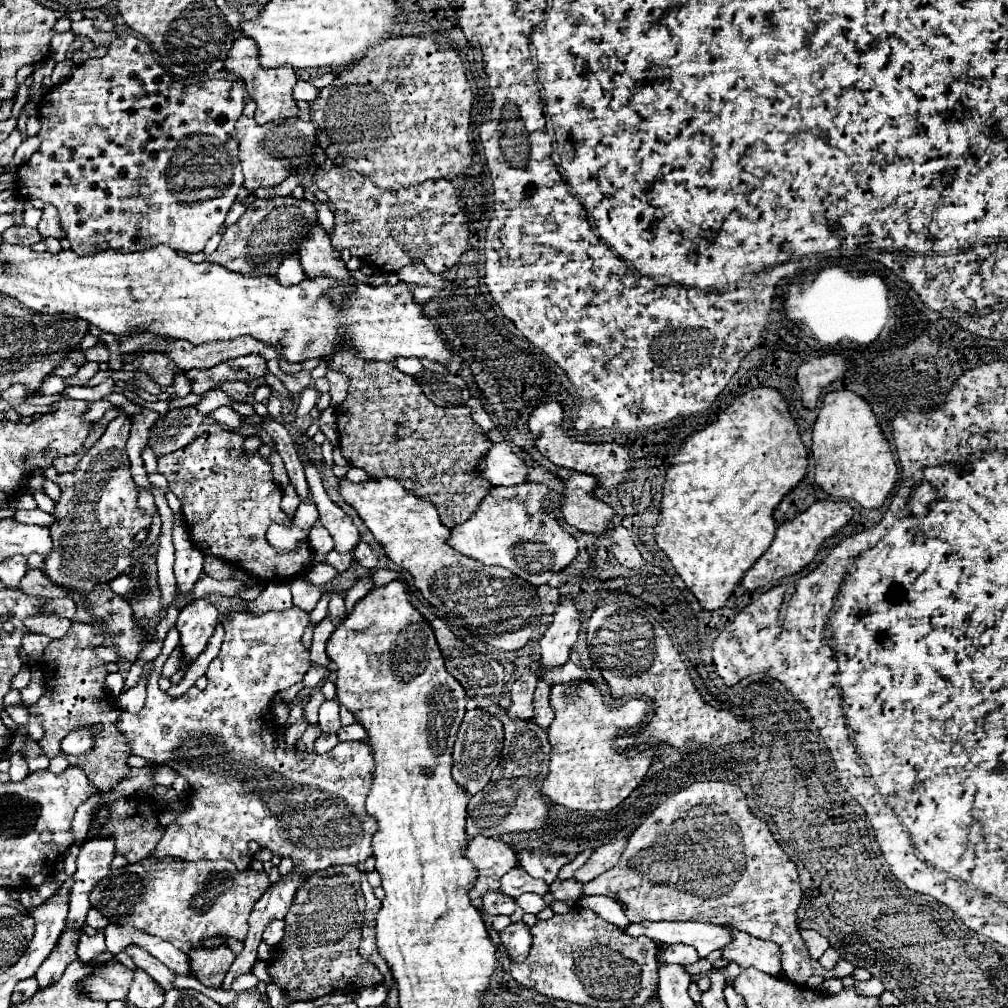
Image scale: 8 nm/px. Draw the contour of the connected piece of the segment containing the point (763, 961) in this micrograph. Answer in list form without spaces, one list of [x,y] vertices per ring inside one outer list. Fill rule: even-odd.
[[[731,929],[733,941],[721,949],[723,959],[729,963],[737,963],[739,967],[755,967],[773,977],[781,975],[781,953],[779,947],[771,941],[761,941],[743,933],[739,929]]]

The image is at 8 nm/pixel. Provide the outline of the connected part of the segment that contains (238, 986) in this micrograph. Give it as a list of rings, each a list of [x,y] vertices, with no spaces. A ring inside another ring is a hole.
[[[245,973],[245,975],[239,975],[235,981],[233,981],[233,991],[249,991],[257,985],[257,977],[253,973]]]

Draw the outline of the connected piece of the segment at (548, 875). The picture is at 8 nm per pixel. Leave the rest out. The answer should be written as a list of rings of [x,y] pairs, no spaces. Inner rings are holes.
[[[521,851],[519,853],[521,867],[527,869],[527,873],[535,879],[543,879],[547,885],[551,885],[557,879],[557,873],[563,865],[569,863],[567,855],[559,853],[539,853],[539,851]]]

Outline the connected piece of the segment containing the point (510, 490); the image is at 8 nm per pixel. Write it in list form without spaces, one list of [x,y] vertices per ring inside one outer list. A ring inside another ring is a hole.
[[[539,483],[493,487],[487,497],[483,497],[477,513],[473,513],[463,525],[451,529],[447,543],[485,565],[505,567],[529,583],[549,583],[553,573],[565,569],[577,557],[577,541],[555,519],[555,509],[551,507],[553,499],[549,497],[549,487]],[[533,563],[537,563],[539,569],[533,569]]]

